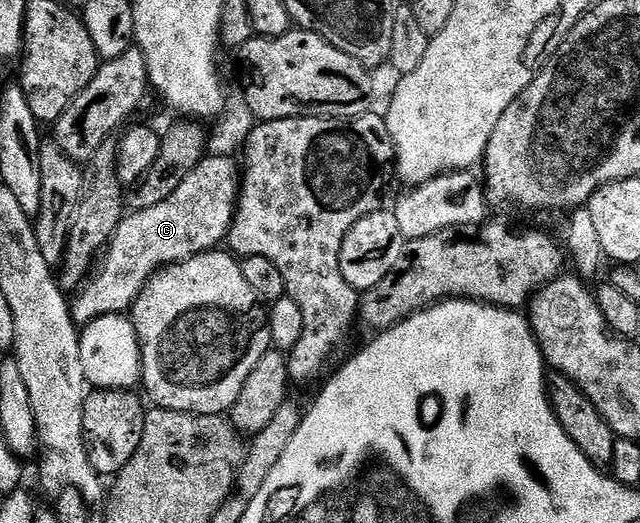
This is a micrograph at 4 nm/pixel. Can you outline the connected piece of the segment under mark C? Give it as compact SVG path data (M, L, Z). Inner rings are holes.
M206 155L171 195L149 208L130 211L123 218L104 251L99 272L84 285L86 288L78 298L70 299L71 318L76 325L87 325L101 315L130 311L156 271L214 250L228 239L242 185L242 169L237 160L233 156Z

